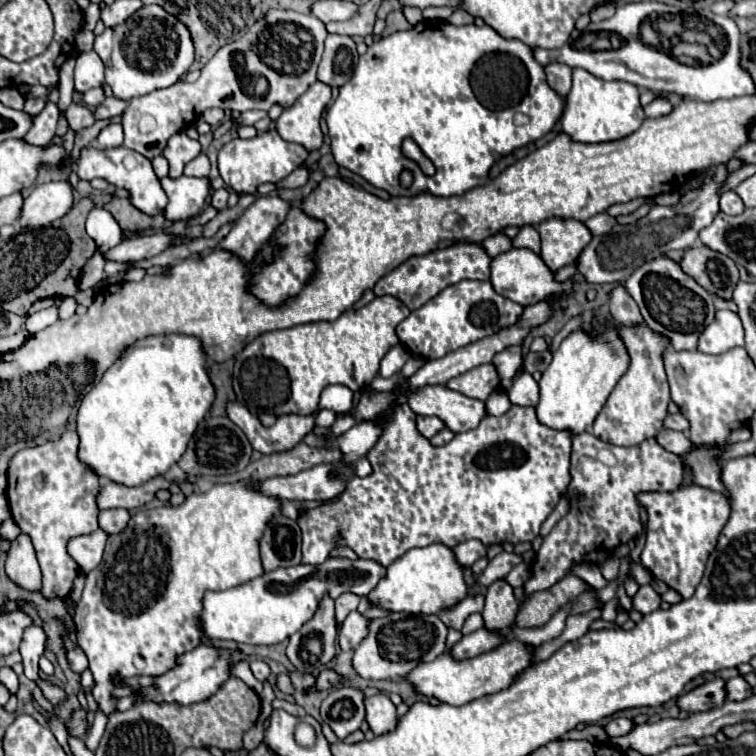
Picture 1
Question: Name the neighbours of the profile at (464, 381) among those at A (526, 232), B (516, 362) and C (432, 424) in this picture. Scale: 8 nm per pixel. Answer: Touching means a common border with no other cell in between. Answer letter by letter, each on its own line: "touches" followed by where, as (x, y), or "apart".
A: apart
B: touches (497, 374)
C: apart

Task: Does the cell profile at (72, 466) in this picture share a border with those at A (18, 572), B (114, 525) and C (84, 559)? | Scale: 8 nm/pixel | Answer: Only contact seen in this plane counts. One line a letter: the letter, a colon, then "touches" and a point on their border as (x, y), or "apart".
A: touches (35, 555)
B: touches (97, 519)
C: touches (69, 553)

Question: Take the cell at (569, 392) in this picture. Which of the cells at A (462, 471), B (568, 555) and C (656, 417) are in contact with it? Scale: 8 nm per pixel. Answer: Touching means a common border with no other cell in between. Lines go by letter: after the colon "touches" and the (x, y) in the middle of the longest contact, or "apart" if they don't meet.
A: touches (549, 427)
B: touches (581, 433)
C: touches (619, 377)

